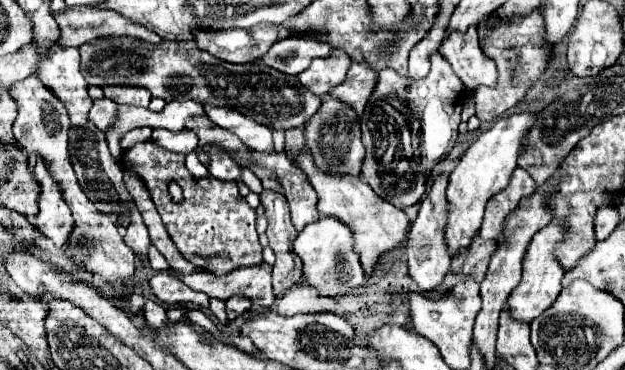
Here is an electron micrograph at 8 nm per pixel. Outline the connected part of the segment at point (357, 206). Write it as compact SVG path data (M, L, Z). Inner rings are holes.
M305 151L299 159L295 159L295 165L301 167L311 185L315 187L317 195L319 195L319 203L317 209L321 215L335 215L335 219L345 221L345 225L349 225L349 229L353 231L353 241L355 241L355 251L359 255L361 267L365 269L365 275L373 275L379 267L379 259L387 253L397 249L407 235L407 227L409 227L409 217L393 207L389 201L383 201L381 197L375 195L375 191L361 179L361 177L339 177L339 175L331 175L331 173L323 173L315 167L313 157L309 151Z

